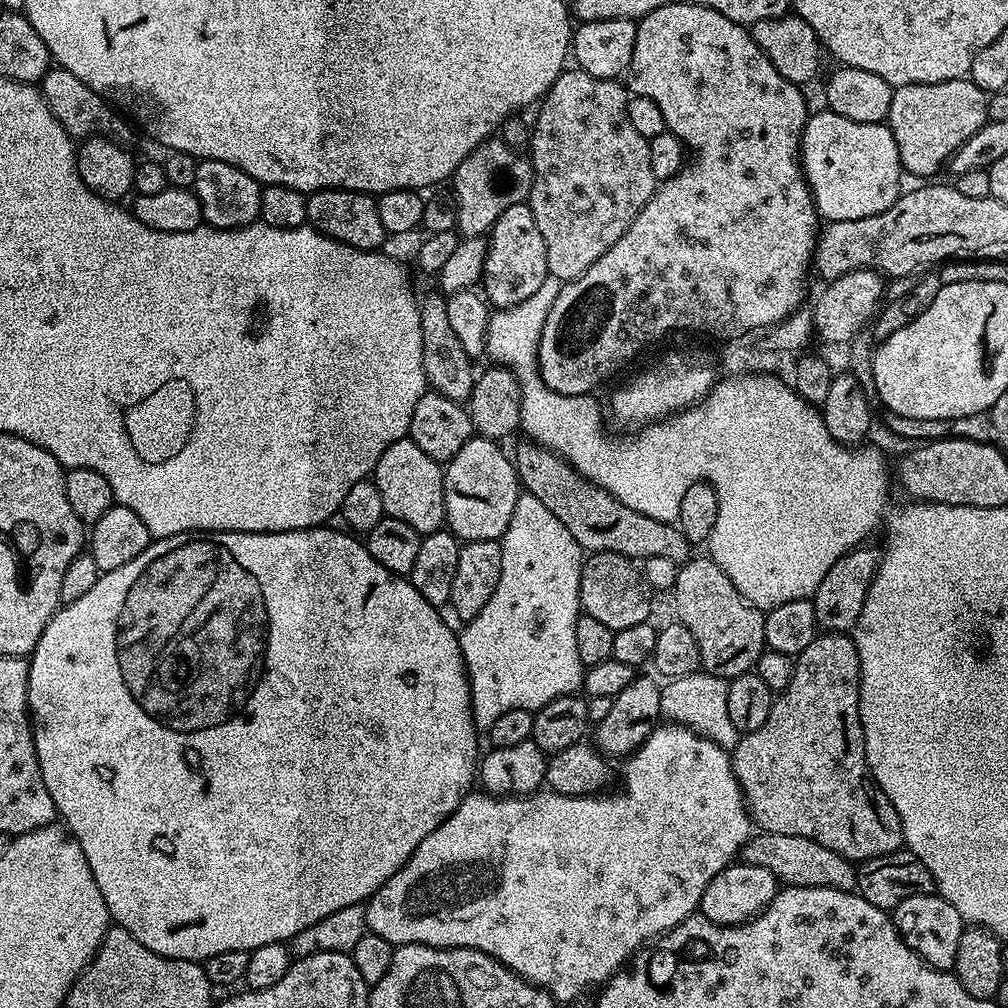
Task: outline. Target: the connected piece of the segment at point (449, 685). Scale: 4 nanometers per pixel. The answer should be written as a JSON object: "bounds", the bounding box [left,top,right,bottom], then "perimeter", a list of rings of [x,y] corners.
{"bounds":[28,526,478,962],"perimeter":[[[321,526],[321,527],[319,527],[319,528],[299,528],[299,529],[298,529],[298,530],[294,530],[294,531],[293,531],[293,532],[179,532],[179,533],[178,533],[178,534],[174,534],[174,535],[173,535],[173,536],[161,536],[161,537],[159,537],[159,538],[156,538],[156,539],[153,539],[153,541],[152,541],[152,543],[151,543],[151,544],[149,544],[149,546],[148,546],[148,548],[147,548],[147,549],[146,549],[146,550],[142,550],[142,554],[138,554],[138,558],[134,558],[134,559],[133,559],[133,560],[131,560],[131,561],[130,561],[130,562],[126,562],[126,566],[118,566],[118,570],[110,570],[110,571],[109,571],[109,572],[106,572],[106,573],[103,573],[103,575],[101,575],[101,578],[100,578],[100,580],[99,580],[99,581],[98,581],[98,582],[94,582],[94,586],[90,586],[90,590],[86,590],[86,594],[82,594],[82,598],[78,598],[78,602],[70,602],[70,603],[69,603],[69,604],[65,604],[65,605],[63,605],[63,607],[61,607],[61,608],[60,608],[60,609],[59,609],[59,610],[58,610],[58,611],[56,611],[56,612],[55,612],[55,614],[53,614],[53,615],[52,615],[52,620],[51,620],[51,621],[50,621],[50,622],[49,622],[49,623],[48,623],[48,625],[47,625],[47,626],[46,626],[46,630],[42,630],[42,638],[38,638],[38,646],[37,646],[37,647],[36,647],[36,648],[35,648],[35,649],[34,649],[34,650],[33,650],[33,651],[32,651],[32,652],[31,652],[31,654],[30,654],[30,659],[29,659],[29,660],[28,660],[28,710],[29,710],[29,713],[30,713],[30,719],[31,719],[31,721],[32,721],[32,737],[33,737],[33,738],[34,738],[34,746],[35,746],[35,747],[36,747],[36,757],[37,757],[37,758],[38,758],[38,766],[39,766],[39,767],[40,767],[40,769],[41,769],[41,770],[42,770],[42,782],[46,782],[46,790],[50,790],[50,798],[54,798],[54,806],[55,806],[55,807],[56,807],[56,811],[57,811],[57,813],[58,813],[58,816],[59,816],[59,819],[60,819],[60,820],[61,820],[61,821],[63,821],[63,823],[64,823],[64,824],[65,824],[65,825],[66,825],[66,827],[67,827],[67,829],[68,829],[68,831],[69,831],[69,832],[71,832],[71,833],[72,833],[72,836],[73,836],[73,838],[75,838],[75,840],[76,840],[76,841],[77,841],[77,842],[78,842],[78,846],[82,846],[82,854],[86,854],[86,862],[90,862],[90,874],[94,874],[94,882],[98,882],[98,890],[102,890],[102,898],[103,898],[103,899],[104,899],[104,901],[105,901],[105,902],[106,902],[106,906],[107,906],[107,907],[108,907],[108,915],[109,915],[109,917],[111,917],[111,919],[112,919],[112,920],[113,920],[113,921],[115,921],[115,923],[116,923],[116,924],[117,924],[117,925],[119,925],[119,927],[122,927],[122,928],[124,928],[124,929],[126,929],[126,930],[127,930],[127,931],[128,931],[128,932],[129,932],[129,933],[130,933],[130,934],[134,934],[134,938],[138,938],[138,942],[142,942],[142,946],[146,946],[146,947],[147,947],[147,948],[149,948],[149,949],[150,949],[150,950],[154,950],[154,954],[162,954],[162,955],[163,955],[163,956],[169,956],[169,958],[178,958],[178,959],[179,959],[179,960],[194,960],[194,961],[197,961],[197,962],[203,962],[203,960],[205,960],[205,959],[206,959],[206,958],[210,958],[210,954],[223,954],[223,953],[224,953],[224,951],[226,951],[226,950],[242,950],[242,951],[243,951],[243,952],[247,952],[247,953],[250,953],[250,952],[252,952],[252,951],[253,951],[253,950],[254,950],[254,949],[256,949],[256,948],[257,948],[257,947],[258,947],[258,946],[266,946],[266,945],[267,945],[267,944],[283,944],[283,943],[285,943],[285,942],[290,942],[290,941],[292,941],[292,939],[294,939],[294,938],[295,938],[295,936],[296,936],[296,935],[297,935],[297,934],[298,934],[298,933],[300,933],[300,932],[301,932],[301,931],[302,931],[302,930],[306,930],[306,926],[314,926],[314,922],[322,922],[322,918],[330,918],[330,914],[334,914],[334,910],[346,910],[346,906],[354,906],[354,905],[355,905],[355,904],[364,904],[364,903],[365,903],[365,902],[367,902],[367,901],[368,901],[368,900],[369,900],[369,898],[371,898],[371,896],[373,896],[373,895],[374,895],[374,893],[375,893],[375,892],[377,892],[377,890],[378,890],[378,889],[380,889],[380,887],[382,887],[382,886],[383,886],[383,884],[384,884],[384,883],[386,883],[386,881],[388,881],[388,879],[389,879],[389,878],[390,878],[390,877],[391,877],[391,876],[393,876],[393,875],[394,875],[394,874],[398,874],[398,870],[399,870],[399,869],[400,869],[400,867],[402,867],[402,865],[403,865],[403,864],[404,864],[404,863],[406,863],[406,861],[407,861],[407,860],[409,860],[409,858],[411,858],[411,857],[412,857],[412,855],[413,855],[413,854],[414,854],[414,850],[418,850],[418,846],[422,846],[422,838],[426,838],[426,837],[427,837],[427,836],[429,836],[429,835],[430,835],[430,834],[434,834],[434,830],[438,830],[438,826],[442,826],[442,822],[446,822],[446,818],[450,818],[450,814],[454,814],[454,810],[458,810],[458,806],[459,806],[459,805],[460,805],[460,804],[461,804],[461,803],[462,803],[462,801],[464,801],[464,798],[465,798],[465,796],[467,796],[467,795],[468,795],[468,793],[469,793],[469,791],[470,791],[470,785],[468,785],[468,783],[470,783],[470,782],[471,782],[471,780],[474,780],[474,777],[475,777],[475,776],[476,776],[476,775],[477,775],[477,772],[478,772],[478,751],[477,751],[477,752],[476,752],[476,735],[478,735],[478,729],[477,729],[477,726],[476,726],[476,723],[475,723],[475,722],[474,722],[474,718],[473,718],[473,717],[472,717],[472,686],[471,686],[471,683],[470,683],[470,681],[469,681],[469,679],[468,679],[468,671],[466,671],[466,670],[465,670],[465,669],[464,669],[464,655],[463,655],[463,654],[462,654],[462,650],[461,650],[461,649],[460,649],[460,637],[459,637],[459,635],[457,635],[457,633],[456,633],[456,632],[455,632],[455,631],[454,631],[454,628],[453,628],[453,632],[452,632],[452,628],[451,628],[451,626],[450,626],[450,625],[448,625],[448,624],[447,624],[447,622],[446,622],[446,621],[444,621],[444,620],[443,620],[443,618],[442,618],[442,617],[440,617],[440,612],[441,612],[441,609],[440,609],[440,608],[439,608],[439,607],[437,607],[437,605],[434,605],[434,604],[431,604],[431,603],[430,603],[430,602],[426,602],[426,598],[422,598],[422,594],[418,594],[418,590],[417,590],[417,589],[416,589],[416,587],[415,587],[415,586],[414,586],[414,585],[412,585],[412,581],[411,581],[411,579],[408,579],[408,578],[405,578],[405,577],[402,577],[402,576],[399,576],[399,575],[398,575],[398,574],[394,574],[394,573],[393,573],[393,572],[391,572],[391,571],[390,571],[390,570],[386,570],[386,566],[382,566],[382,562],[374,562],[374,558],[373,558],[373,557],[372,557],[372,555],[371,555],[371,554],[370,554],[370,550],[369,550],[369,549],[368,549],[368,546],[367,546],[367,543],[364,543],[364,542],[361,542],[361,541],[360,541],[360,544],[359,544],[359,542],[358,542],[358,541],[356,541],[356,540],[355,540],[355,539],[357,539],[357,537],[356,537],[356,536],[355,536],[355,535],[352,535],[352,534],[349,534],[349,533],[348,533],[348,532],[347,532],[347,531],[336,531],[336,530],[334,530],[334,529],[332,529],[332,528],[329,528],[329,527],[327,527],[327,526]]]}

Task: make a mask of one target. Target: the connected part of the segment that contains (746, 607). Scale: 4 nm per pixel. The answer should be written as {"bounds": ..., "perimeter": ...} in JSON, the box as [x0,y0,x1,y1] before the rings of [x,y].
{"bounds":[670,554,766,678],"perimeter":[[[704,554],[698,556],[683,561],[676,569],[676,585],[670,590],[676,603],[675,619],[694,634],[703,671],[725,678],[751,672],[766,651],[765,613],[744,597],[712,559]]]}

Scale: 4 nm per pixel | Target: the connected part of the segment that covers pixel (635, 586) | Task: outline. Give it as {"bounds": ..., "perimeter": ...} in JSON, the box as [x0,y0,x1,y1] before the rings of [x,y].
{"bounds":[580,552,650,632],"perimeter":[[[608,552],[591,553],[584,562],[580,579],[581,611],[617,632],[629,626],[647,623],[650,589],[635,563],[622,555]]]}

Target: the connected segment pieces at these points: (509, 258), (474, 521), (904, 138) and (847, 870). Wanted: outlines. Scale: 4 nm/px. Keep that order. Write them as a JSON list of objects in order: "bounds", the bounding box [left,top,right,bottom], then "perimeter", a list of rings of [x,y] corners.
[{"bounds":[482,203,549,309],"perimeter":[[[527,203],[510,206],[510,210],[506,210],[506,214],[502,214],[498,222],[494,222],[486,239],[488,253],[482,277],[483,295],[493,309],[513,308],[518,302],[530,298],[530,294],[534,294],[534,290],[538,290],[538,286],[546,282],[549,276],[546,266],[546,242],[542,242],[542,234],[534,223],[534,214]]]},{"bounds":[444,440,522,540],"perimeter":[[[467,440],[444,468],[444,519],[457,540],[499,540],[522,493],[515,463],[494,440]]]},{"bounds":[886,78,988,178],"perimeter":[[[961,78],[958,80],[947,80],[946,82],[934,82],[933,84],[907,84],[901,88],[895,89],[890,102],[890,110],[888,111],[888,119],[886,121],[888,129],[894,134],[894,142],[898,146],[898,158],[900,159],[900,167],[905,173],[908,172],[912,176],[928,176],[924,178],[932,178],[939,168],[943,169],[951,160],[952,155],[958,150],[958,146],[962,146],[962,142],[966,142],[966,138],[970,138],[970,134],[974,134],[978,129],[987,124],[988,119],[988,96],[981,90],[977,84],[973,84],[971,79]]]},{"bounds":[742,832,857,892],"perimeter":[[[760,832],[744,843],[742,860],[743,863],[770,870],[784,886],[810,886],[856,892],[857,865],[851,860],[842,858],[842,854],[834,854],[834,850],[826,850],[826,846],[810,838],[798,838],[794,834]]]}]

